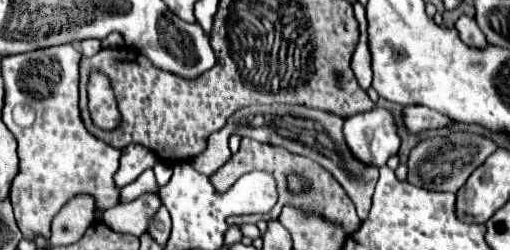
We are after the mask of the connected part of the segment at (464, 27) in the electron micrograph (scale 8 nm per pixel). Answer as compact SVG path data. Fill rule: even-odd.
M461 16L457 22L455 22L455 28L459 32L459 38L471 46L471 48L483 48L483 44L487 44L483 32L477 28L475 20L473 18L467 18L467 16Z

